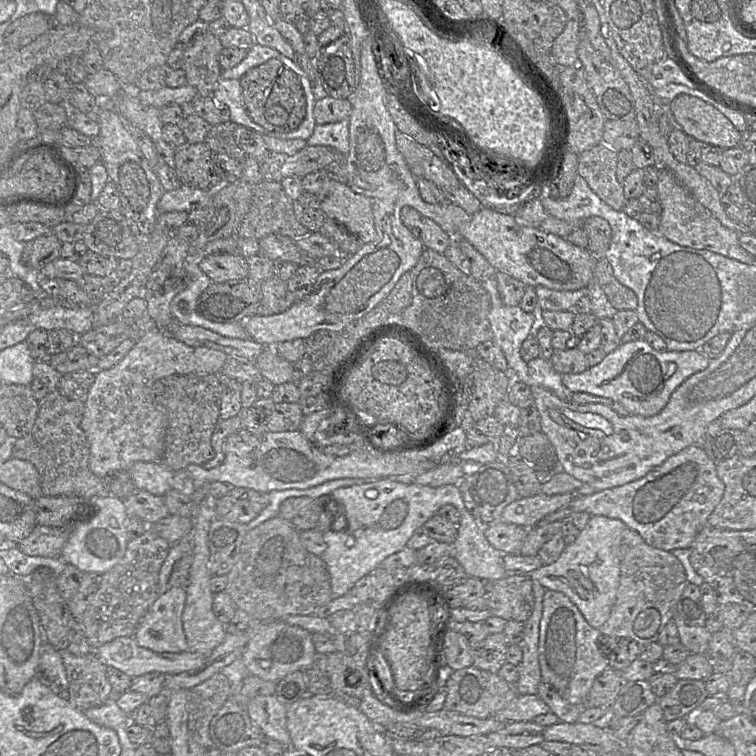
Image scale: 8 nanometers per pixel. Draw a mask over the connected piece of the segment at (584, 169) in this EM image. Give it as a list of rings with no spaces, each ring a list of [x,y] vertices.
[[[600,143],[577,155],[578,165],[577,174],[580,175],[591,188],[591,190],[608,206],[616,211],[624,210],[626,198],[623,186],[616,176],[617,152]]]

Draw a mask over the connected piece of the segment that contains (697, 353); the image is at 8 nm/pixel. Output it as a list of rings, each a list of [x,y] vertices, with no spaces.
[[[645,339],[621,343],[608,353],[597,365],[577,374],[563,374],[562,383],[571,393],[585,392],[595,396],[610,398],[622,404],[631,414],[650,417],[658,414],[668,403],[673,391],[688,377],[708,367],[710,359],[700,350],[656,351]]]

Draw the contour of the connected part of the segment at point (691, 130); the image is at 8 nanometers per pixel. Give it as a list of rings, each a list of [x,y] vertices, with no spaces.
[[[679,94],[671,101],[670,109],[677,127],[691,140],[720,149],[739,146],[744,140],[744,134],[712,103]]]

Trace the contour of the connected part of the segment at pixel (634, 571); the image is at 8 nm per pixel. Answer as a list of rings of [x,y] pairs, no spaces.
[[[627,527],[619,546],[620,582],[615,604],[607,621],[599,627],[603,635],[631,638],[640,645],[658,642],[660,634],[677,614],[677,604],[689,583],[686,571],[671,551],[648,545],[635,530]]]

